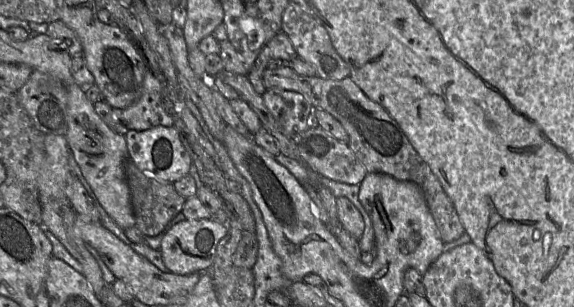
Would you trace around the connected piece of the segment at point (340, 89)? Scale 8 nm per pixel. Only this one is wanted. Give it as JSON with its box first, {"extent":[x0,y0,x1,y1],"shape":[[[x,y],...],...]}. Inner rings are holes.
{"extent":[263,64,465,242],"shape":[[[286,64],[276,69],[267,68],[263,73],[263,83],[266,89],[277,87],[299,92],[315,108],[325,110],[336,118],[349,136],[349,148],[364,166],[367,173],[382,173],[398,180],[416,183],[424,194],[443,242],[454,241],[465,233],[465,228],[451,199],[398,123],[381,105],[367,97],[350,76],[340,80],[323,79],[317,75],[303,76],[296,73],[290,64]]]}

